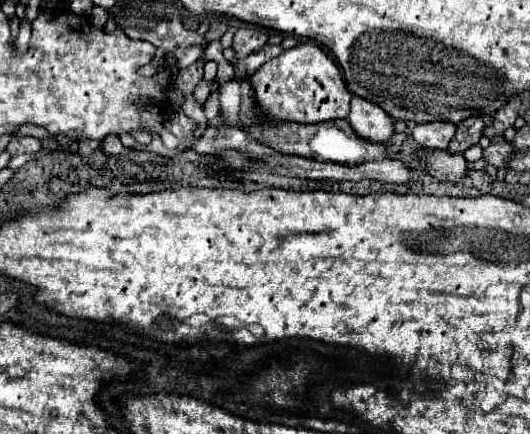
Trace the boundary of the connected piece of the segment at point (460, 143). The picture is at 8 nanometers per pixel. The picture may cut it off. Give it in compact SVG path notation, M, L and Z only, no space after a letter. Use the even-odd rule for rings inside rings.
M472 116L472 118L462 120L456 128L456 136L452 138L448 150L452 154L468 150L472 144L476 144L482 138L484 128L490 124L492 124L492 116Z

